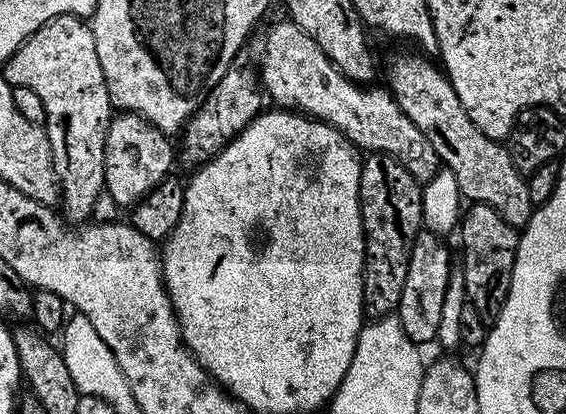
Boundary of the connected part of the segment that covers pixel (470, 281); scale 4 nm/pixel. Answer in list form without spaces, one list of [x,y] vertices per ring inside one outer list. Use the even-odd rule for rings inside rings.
[[[472,203],[462,213],[458,234],[463,239],[461,267],[465,274],[469,303],[477,306],[477,314],[481,314],[484,321],[493,322],[499,317],[499,311],[502,310],[505,298],[509,294],[520,233],[505,222],[502,214],[498,213],[493,206]]]

